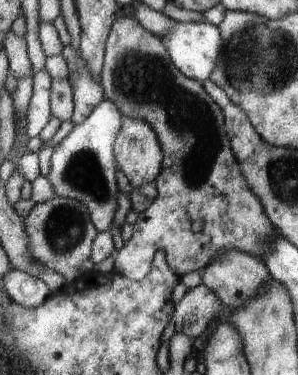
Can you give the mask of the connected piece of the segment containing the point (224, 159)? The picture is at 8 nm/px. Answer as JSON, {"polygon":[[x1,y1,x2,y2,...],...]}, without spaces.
{"polygon":[[122,17,116,20,116,25,112,30,111,37,109,38,107,47,107,61,104,67,104,73,102,73,102,83,105,87,106,99,110,101,114,100,114,103,120,107,123,117,133,117,145,119,148,123,152,123,152,127,156,128,158,137,164,147,164,171,162,175,156,179,156,185,159,187,158,199,154,202,154,205,141,213,138,223,135,225,135,234,133,238,126,242,125,246,120,250,117,259,116,271,121,272,124,275,130,277,133,280,143,280,152,273,154,258,157,256,160,250,166,250,169,255,169,261,172,267,178,271,178,277,186,277,194,271,202,271,208,262,218,259,219,253,228,253,228,251,244,251,244,253,250,253,254,257,260,258,263,262,270,251,270,245,276,241,276,237,280,235,281,231,270,221,266,209,264,209,264,203,260,201,260,197,254,193,254,189,250,187,242,166,236,157,232,138,228,135,227,119,224,113,223,107,208,93,205,85,202,85,200,80,192,79,188,77,179,67,174,63,172,57,170,57,170,51,168,51,167,43,160,36,148,31,148,28,144,27,144,24,135,17]]}

